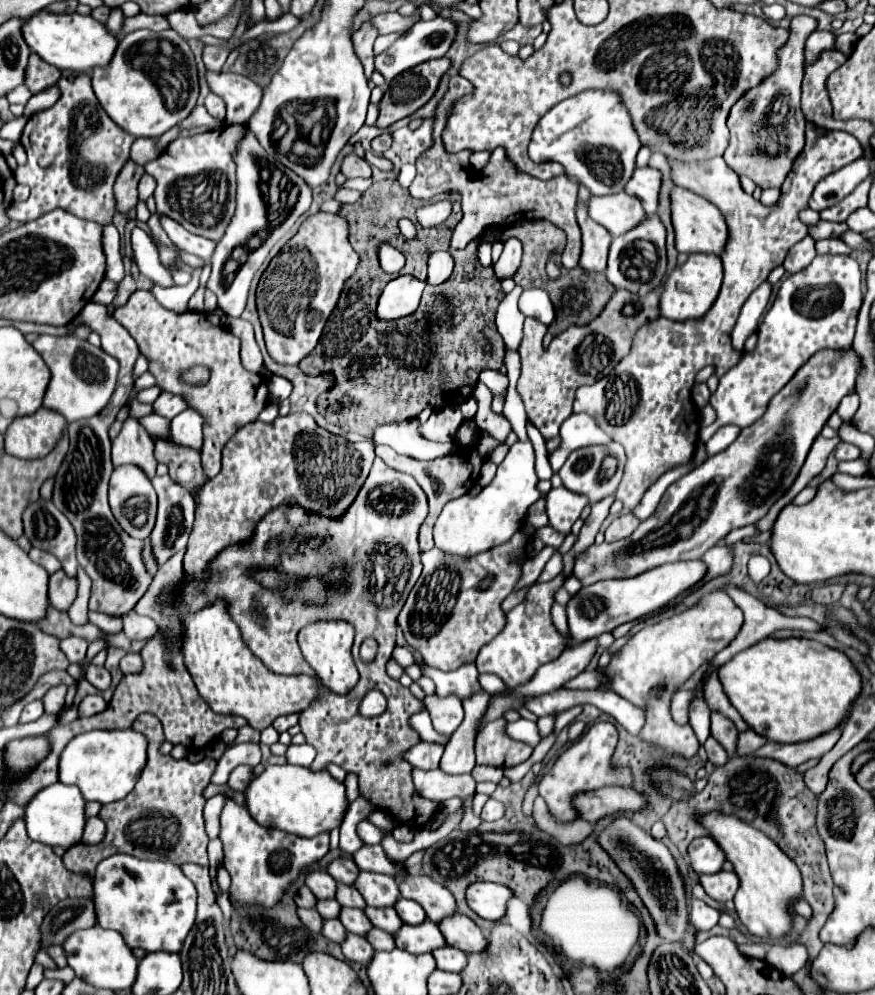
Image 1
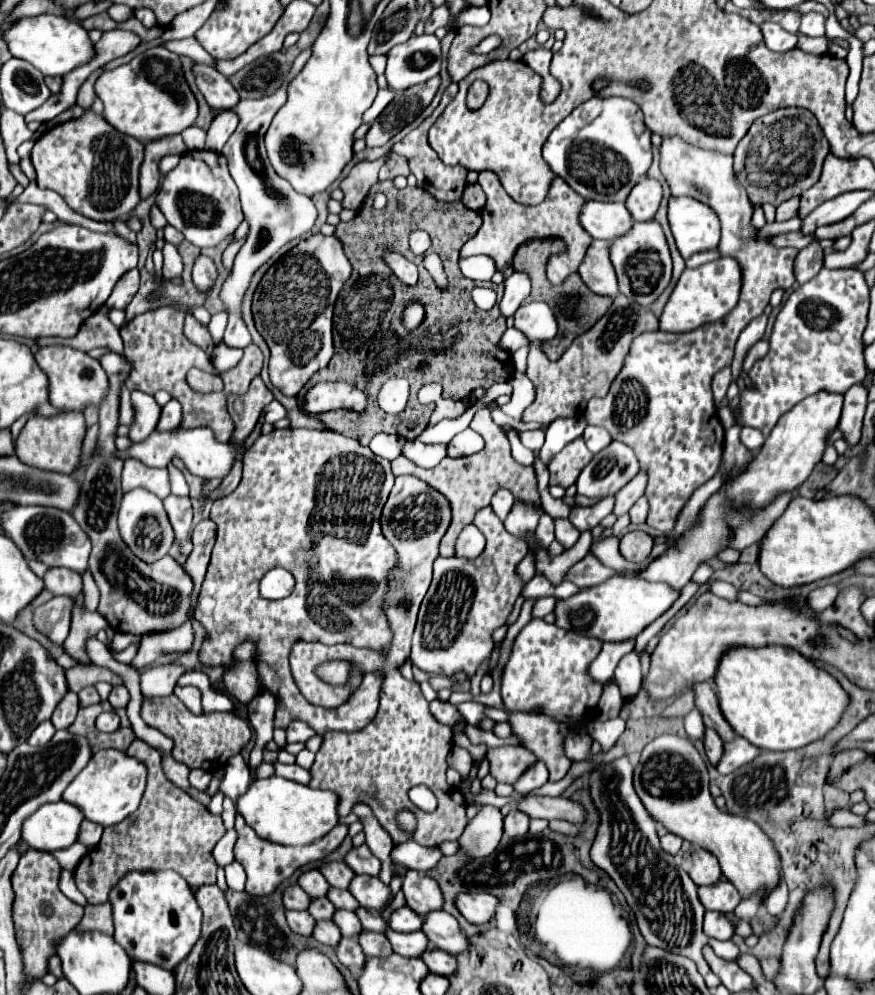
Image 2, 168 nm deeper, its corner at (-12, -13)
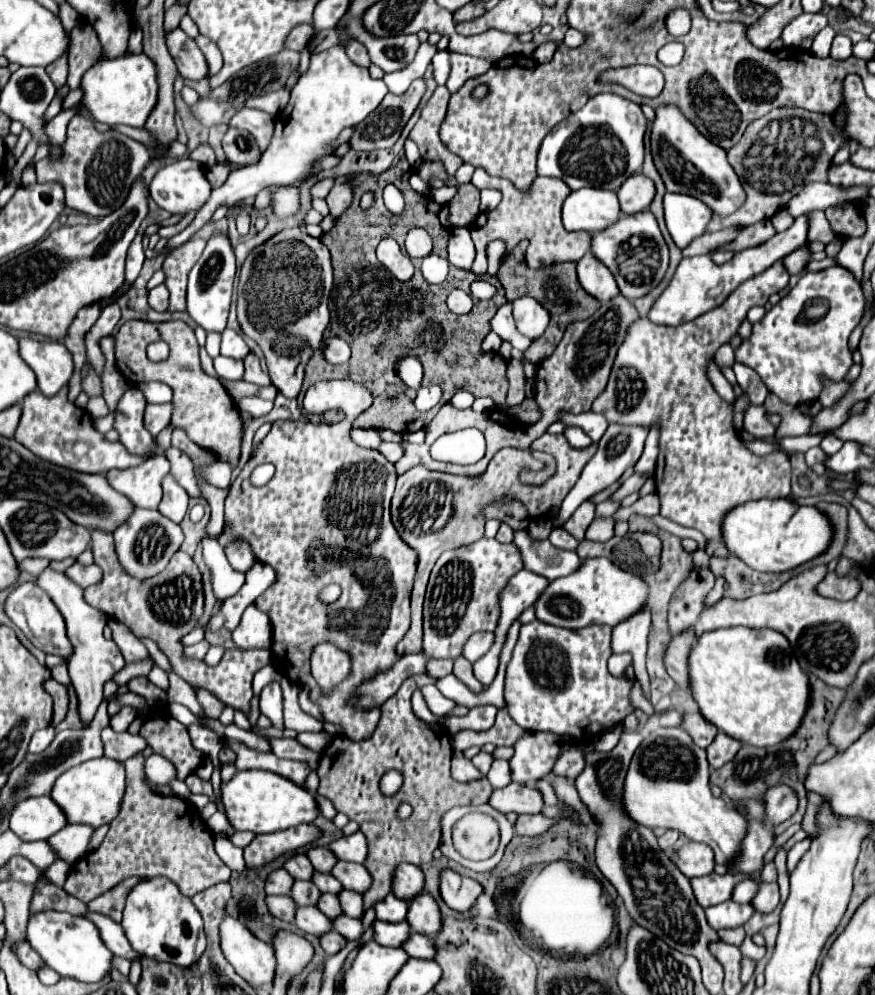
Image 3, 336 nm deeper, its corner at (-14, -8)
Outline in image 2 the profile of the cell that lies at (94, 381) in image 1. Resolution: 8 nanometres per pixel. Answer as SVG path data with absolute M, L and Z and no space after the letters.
M47 346L47 348L39 348L35 352L35 360L39 364L39 368L47 374L49 378L49 402L59 408L61 412L69 412L69 410L77 410L83 412L85 404L95 404L99 406L99 402L103 402L105 390L107 390L107 376L101 368L101 364L87 356L85 352L73 350L73 348L63 348L63 346Z

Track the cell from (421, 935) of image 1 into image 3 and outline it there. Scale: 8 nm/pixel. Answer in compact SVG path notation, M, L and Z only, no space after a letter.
M375 921L375 935L373 935L373 939L379 945L403 947L403 941L407 941L407 937L411 937L411 927L407 925L407 921L401 921L401 923Z

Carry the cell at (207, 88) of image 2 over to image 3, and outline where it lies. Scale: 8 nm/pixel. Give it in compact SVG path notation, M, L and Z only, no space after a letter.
M173 29L171 33L167 33L167 47L177 63L179 73L185 79L191 79L191 81L209 79L209 65L201 49L181 29Z

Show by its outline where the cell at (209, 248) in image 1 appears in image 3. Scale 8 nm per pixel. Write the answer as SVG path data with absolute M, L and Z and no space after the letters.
M211 237L201 259L189 273L189 287L187 287L187 311L197 325L205 331L223 331L227 325L227 313L231 305L231 291L233 291L233 277L235 277L235 255L227 237Z

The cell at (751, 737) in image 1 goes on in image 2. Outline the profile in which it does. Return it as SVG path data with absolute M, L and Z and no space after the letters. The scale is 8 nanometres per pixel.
M737 736L729 742L725 742L723 756L717 764L717 772L719 774L731 774L733 770L737 770L737 766L743 766L745 762L751 762L757 754L759 754L759 750L751 742L745 742L745 738Z

